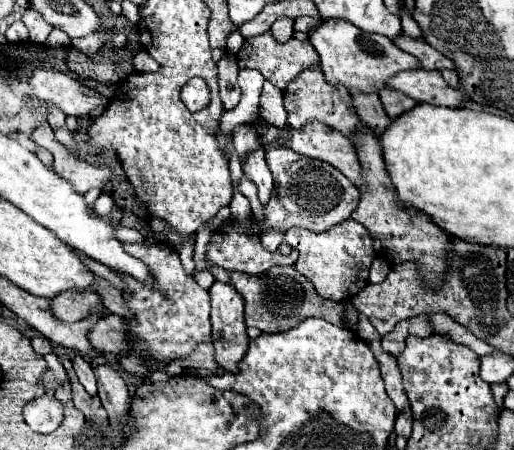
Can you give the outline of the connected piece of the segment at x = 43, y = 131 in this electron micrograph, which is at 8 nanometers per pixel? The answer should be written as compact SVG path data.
M39 126L33 132L33 140L47 148L55 162L53 162L53 170L61 176L67 178L73 188L77 188L79 194L85 194L91 188L99 188L99 190L109 190L111 182L113 182L113 172L109 166L101 166L101 164L89 164L85 160L79 160L77 156L73 156L53 134L53 130L49 126Z

